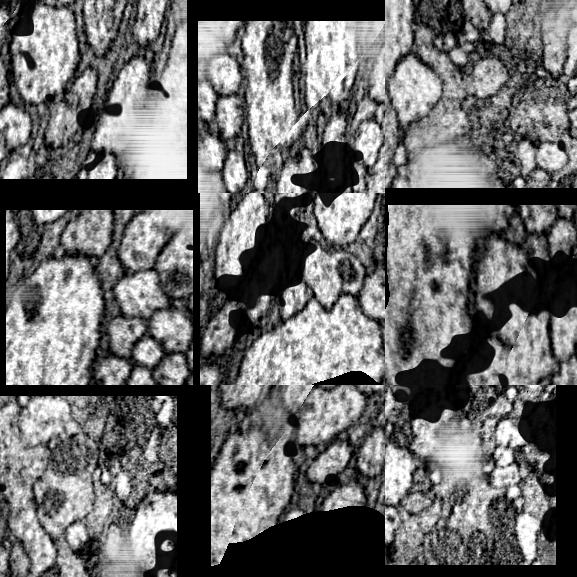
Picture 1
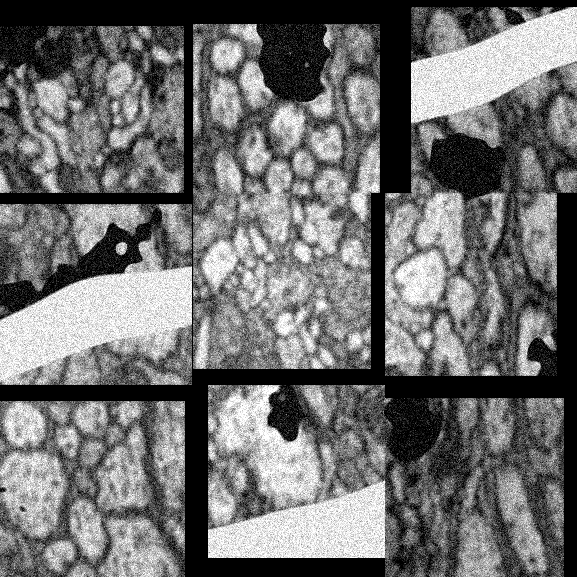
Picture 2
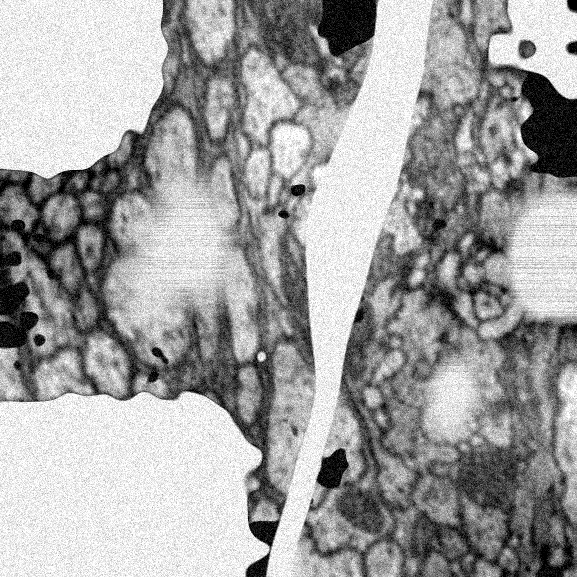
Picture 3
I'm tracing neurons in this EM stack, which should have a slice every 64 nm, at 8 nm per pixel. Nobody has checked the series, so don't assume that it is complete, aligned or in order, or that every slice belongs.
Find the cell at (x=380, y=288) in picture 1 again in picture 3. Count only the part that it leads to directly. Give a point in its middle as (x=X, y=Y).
(x=383, y=560)

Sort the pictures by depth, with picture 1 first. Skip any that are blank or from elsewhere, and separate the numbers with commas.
1, 2, 3

